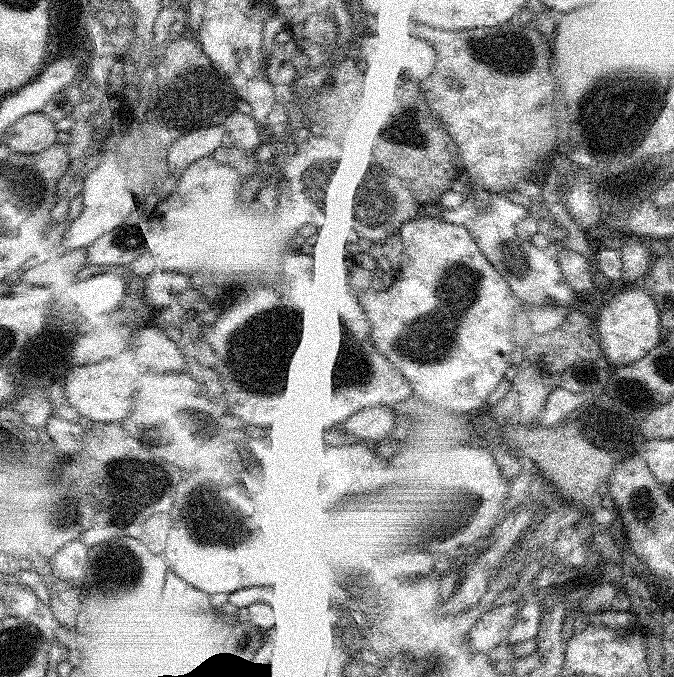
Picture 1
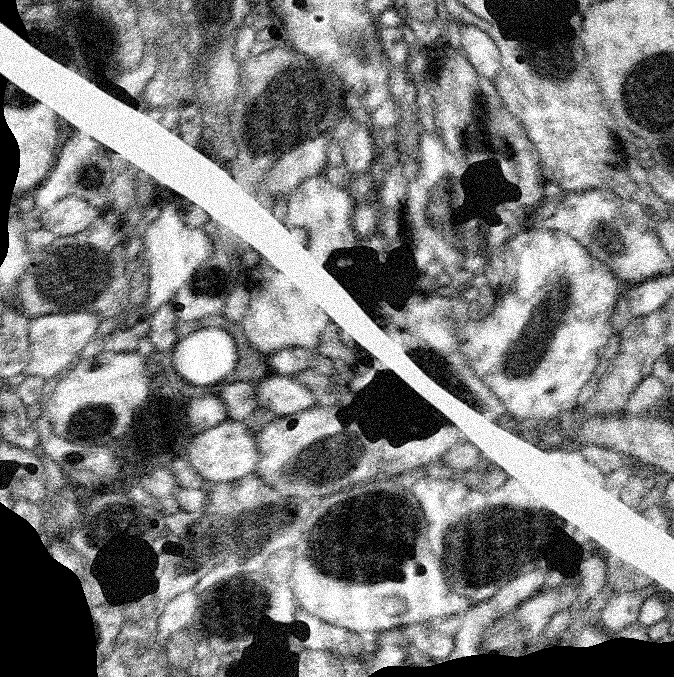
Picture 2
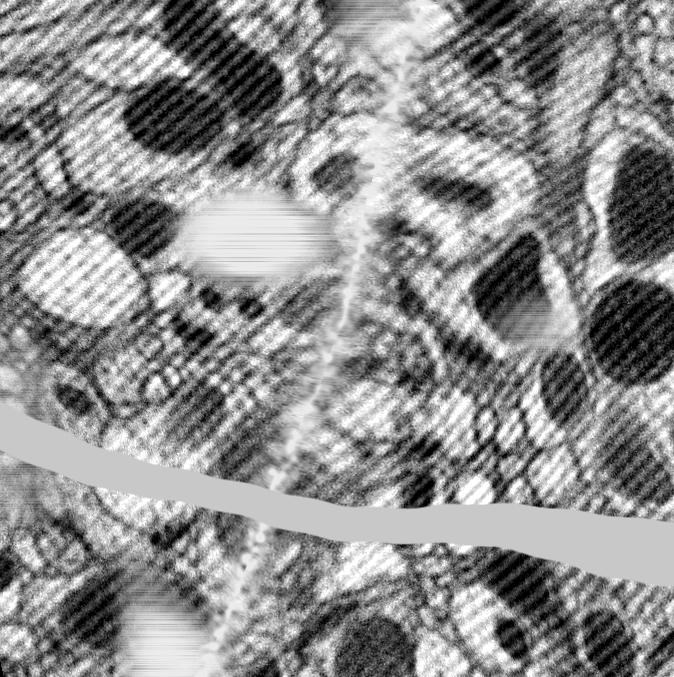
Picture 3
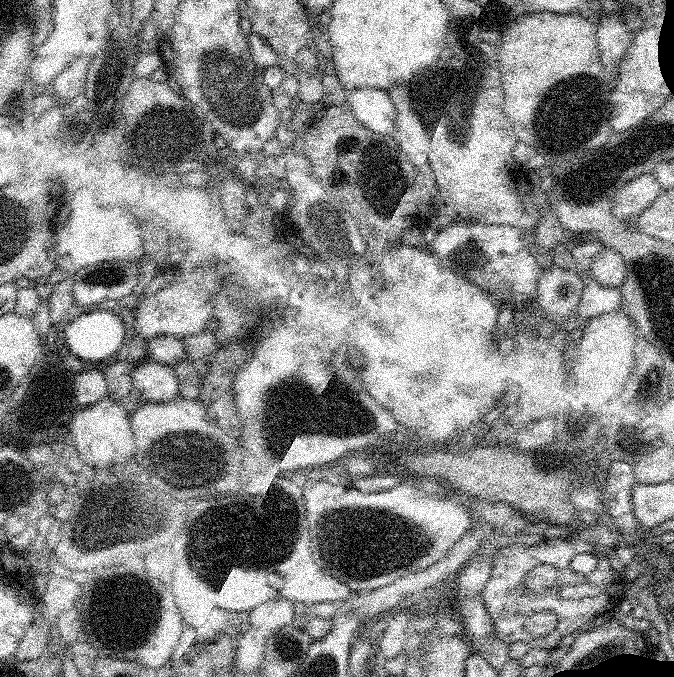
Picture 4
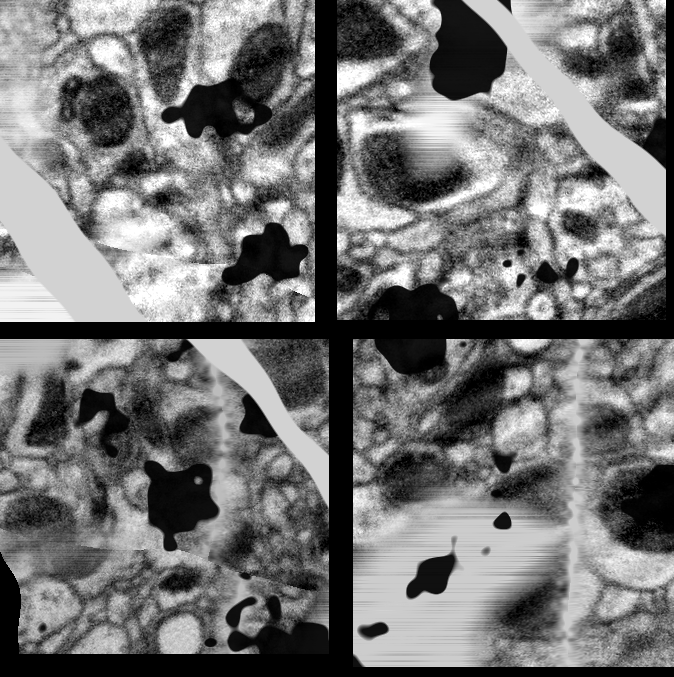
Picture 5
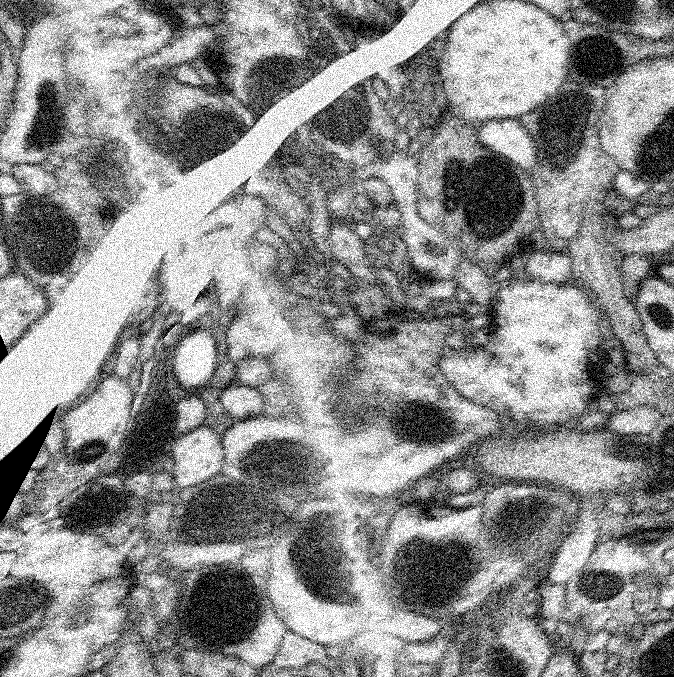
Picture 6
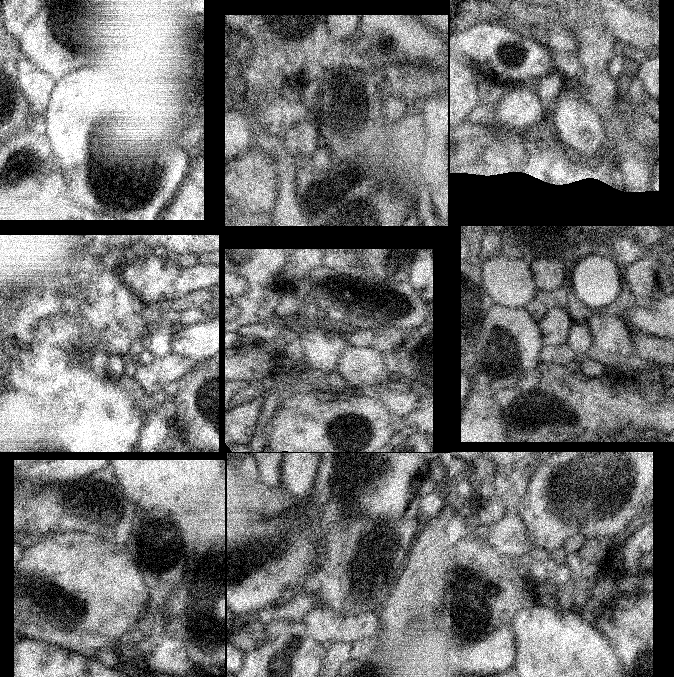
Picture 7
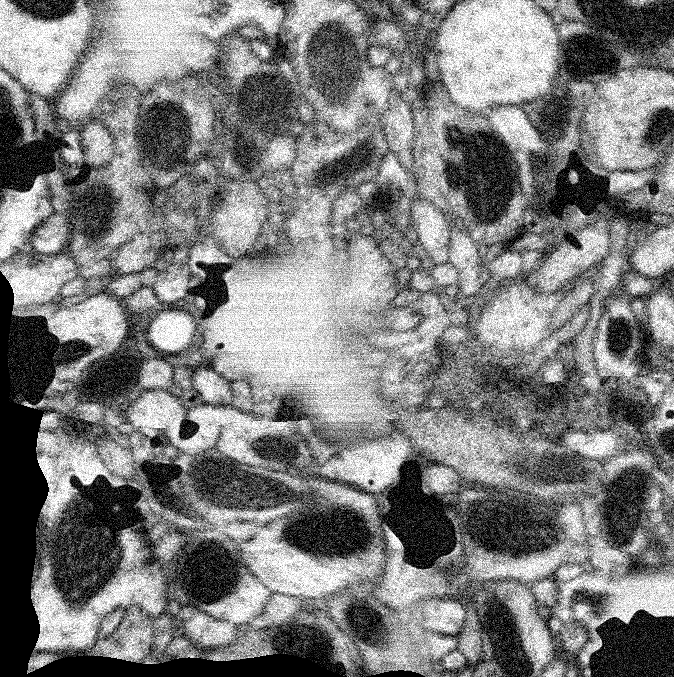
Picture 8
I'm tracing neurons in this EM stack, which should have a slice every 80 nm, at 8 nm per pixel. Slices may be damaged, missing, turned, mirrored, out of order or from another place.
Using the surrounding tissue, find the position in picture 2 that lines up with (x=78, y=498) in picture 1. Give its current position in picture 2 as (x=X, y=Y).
(x=199, y=551)

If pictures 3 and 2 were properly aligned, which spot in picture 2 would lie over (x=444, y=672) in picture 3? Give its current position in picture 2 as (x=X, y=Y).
(x=40, y=350)

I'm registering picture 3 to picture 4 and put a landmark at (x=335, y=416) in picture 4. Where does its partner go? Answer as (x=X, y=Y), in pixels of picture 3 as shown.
(x=525, y=268)

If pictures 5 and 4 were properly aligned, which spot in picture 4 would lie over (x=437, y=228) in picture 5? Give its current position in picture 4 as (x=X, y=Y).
(x=372, y=604)

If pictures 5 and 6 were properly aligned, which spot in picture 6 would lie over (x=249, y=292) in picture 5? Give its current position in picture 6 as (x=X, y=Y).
(x=629, y=345)

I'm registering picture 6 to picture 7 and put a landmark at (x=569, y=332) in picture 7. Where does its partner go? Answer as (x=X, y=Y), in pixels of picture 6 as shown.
(x=245, y=388)

